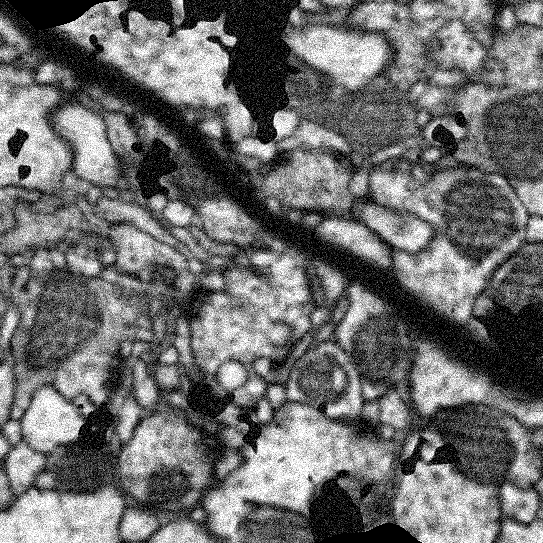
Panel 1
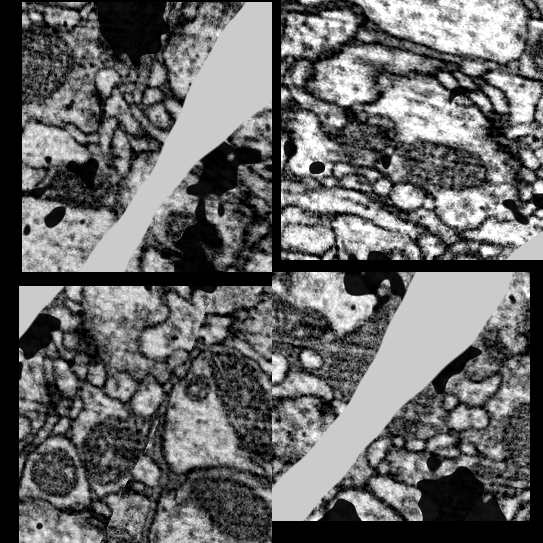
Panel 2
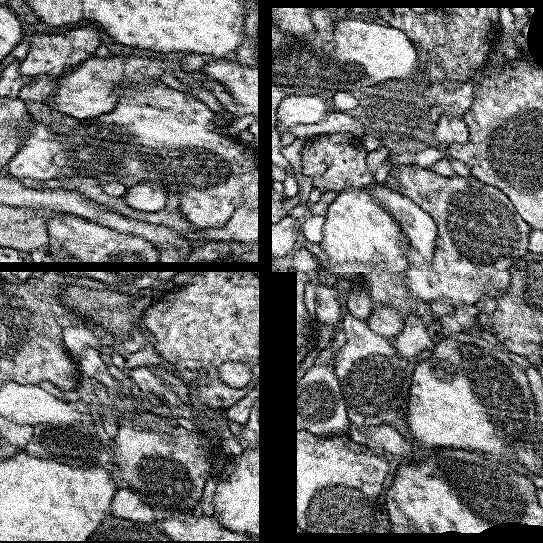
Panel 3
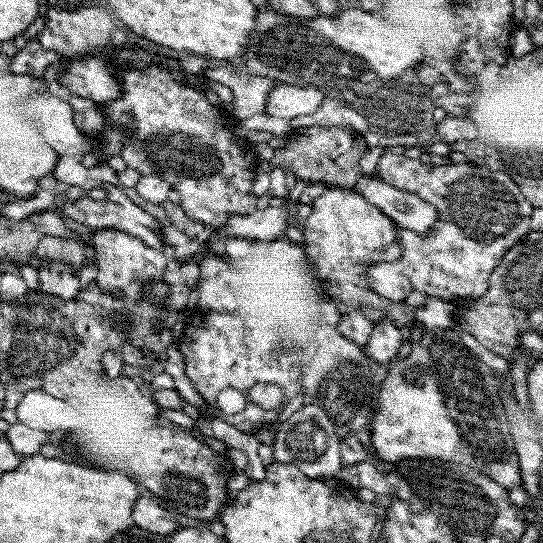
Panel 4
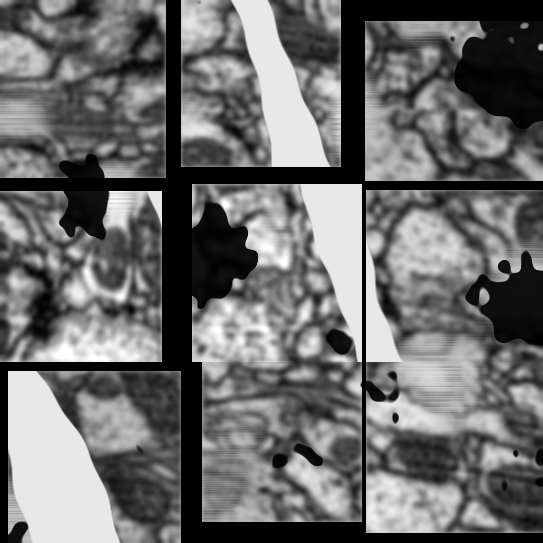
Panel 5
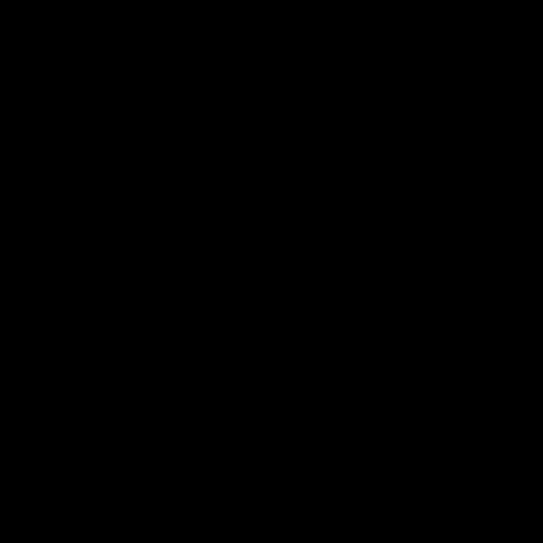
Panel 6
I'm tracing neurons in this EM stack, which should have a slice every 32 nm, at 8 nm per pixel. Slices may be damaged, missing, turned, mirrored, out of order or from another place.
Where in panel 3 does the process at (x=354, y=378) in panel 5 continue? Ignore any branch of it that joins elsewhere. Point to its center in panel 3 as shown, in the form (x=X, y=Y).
(x=146, y=197)

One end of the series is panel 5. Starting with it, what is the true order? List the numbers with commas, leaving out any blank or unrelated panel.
5, 3, 2, 4, 1

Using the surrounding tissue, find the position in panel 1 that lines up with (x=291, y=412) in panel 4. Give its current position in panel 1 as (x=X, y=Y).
(x=305, y=348)

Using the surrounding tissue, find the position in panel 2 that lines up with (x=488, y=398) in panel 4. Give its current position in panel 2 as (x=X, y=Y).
(x=262, y=402)

